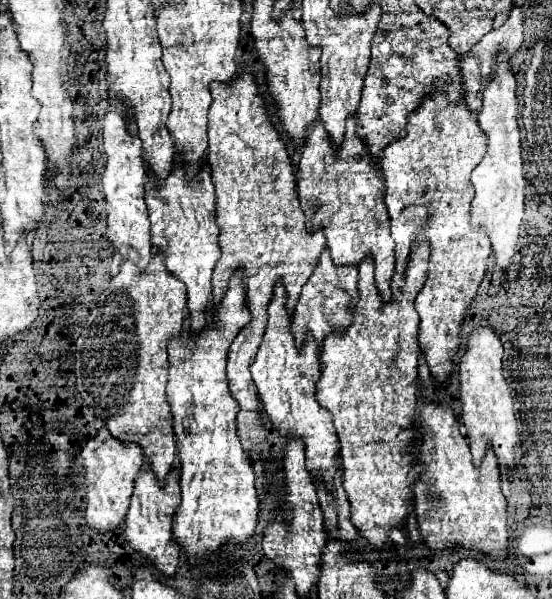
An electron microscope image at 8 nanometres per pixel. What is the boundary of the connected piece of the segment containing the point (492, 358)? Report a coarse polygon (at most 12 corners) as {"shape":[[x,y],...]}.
{"shape":[[478,326],[460,362],[462,424],[476,466],[514,472],[518,418],[502,342]]}

